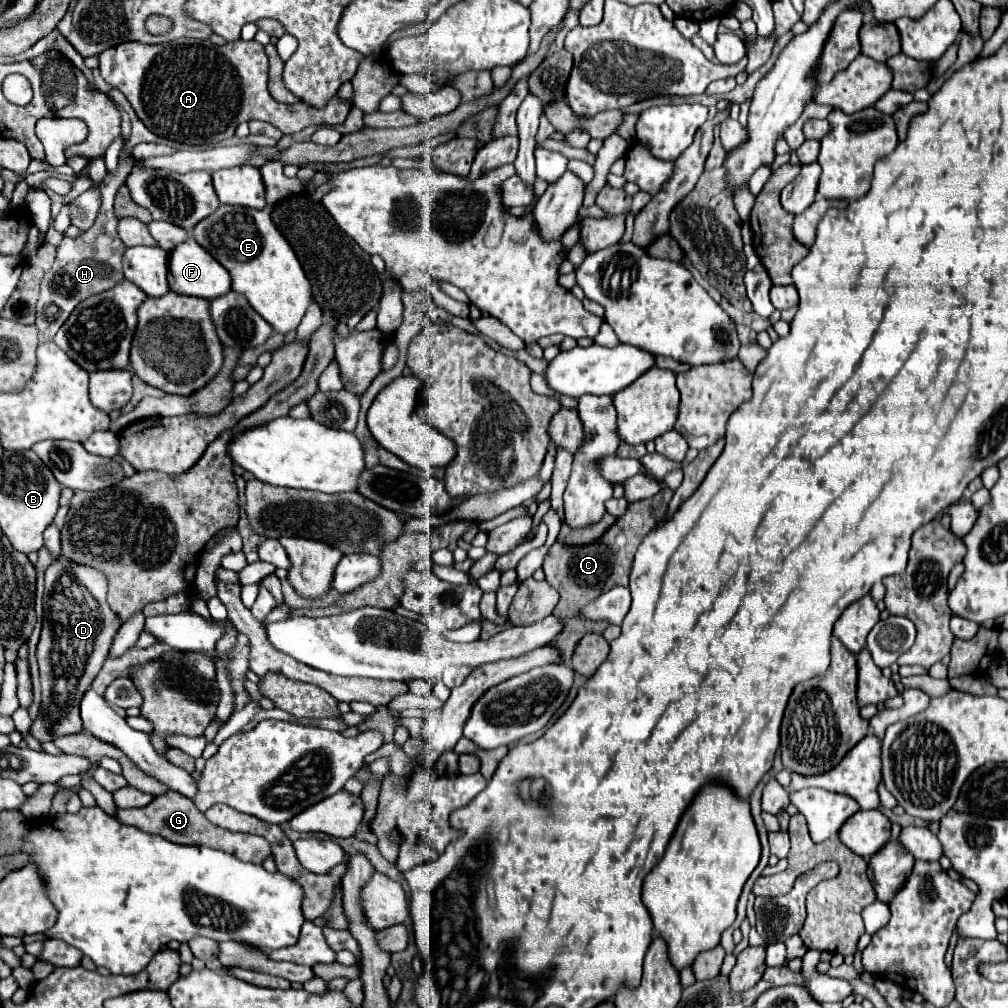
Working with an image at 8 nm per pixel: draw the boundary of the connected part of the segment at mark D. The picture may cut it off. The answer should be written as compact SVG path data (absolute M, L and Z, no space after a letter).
M63 555L45 571L45 619L37 645L43 701L41 713L31 725L31 735L39 743L51 741L59 735L79 733L83 729L79 717L81 695L101 671L113 637L123 625L123 621L117 621L117 615L107 605L107 587L109 581L101 575L101 571L89 569L89 565L77 565Z

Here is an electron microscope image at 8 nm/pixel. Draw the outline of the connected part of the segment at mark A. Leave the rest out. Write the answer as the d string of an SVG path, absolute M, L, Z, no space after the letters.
M179 39L163 45L129 41L105 49L99 55L99 71L111 87L129 99L149 131L185 145L217 145L233 137L239 123L251 119L267 121L285 135L293 135L311 123L343 123L351 109L351 103L337 97L325 109L277 103L267 91L269 61L265 49L255 39L237 39L225 45L213 45L209 39Z

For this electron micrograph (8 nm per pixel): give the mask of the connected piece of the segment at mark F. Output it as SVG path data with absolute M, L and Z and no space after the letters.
M189 237L169 253L169 287L179 295L193 295L211 301L217 295L231 291L231 277L221 263L217 263L193 237Z

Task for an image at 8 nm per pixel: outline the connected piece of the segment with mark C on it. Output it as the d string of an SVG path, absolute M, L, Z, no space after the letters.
M663 487L655 497L643 499L629 503L627 513L619 517L605 533L601 539L589 543L589 545L563 545L561 541L555 541L543 561L543 571L547 575L547 583L559 593L559 603L553 611L557 619L565 623L563 631L549 643L557 645L557 651L561 653L561 661L569 665L571 655L581 641L583 635L587 633L603 633L609 627L609 621L585 621L579 611L585 607L585 603L597 599L601 593L617 587L617 585L627 585L629 583L629 569L633 565L633 557L637 547L641 545L643 537L657 525L667 511L667 505L673 497L673 491L669 487Z

